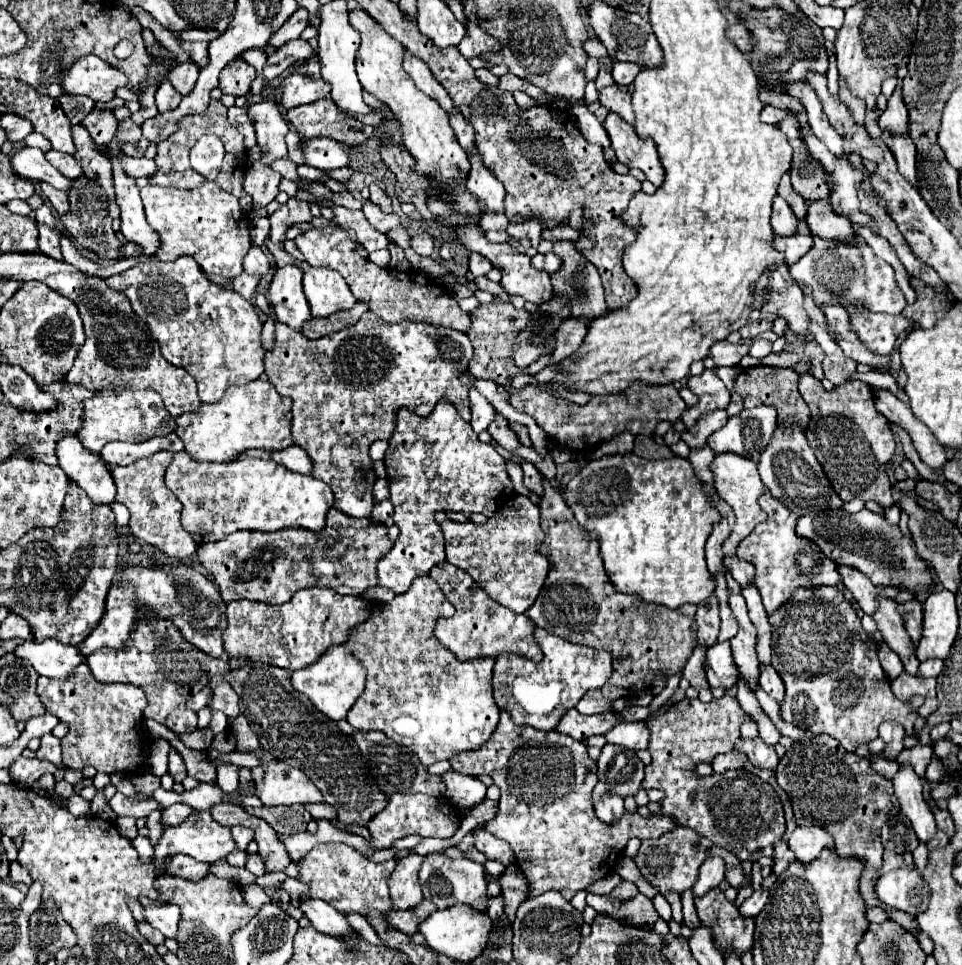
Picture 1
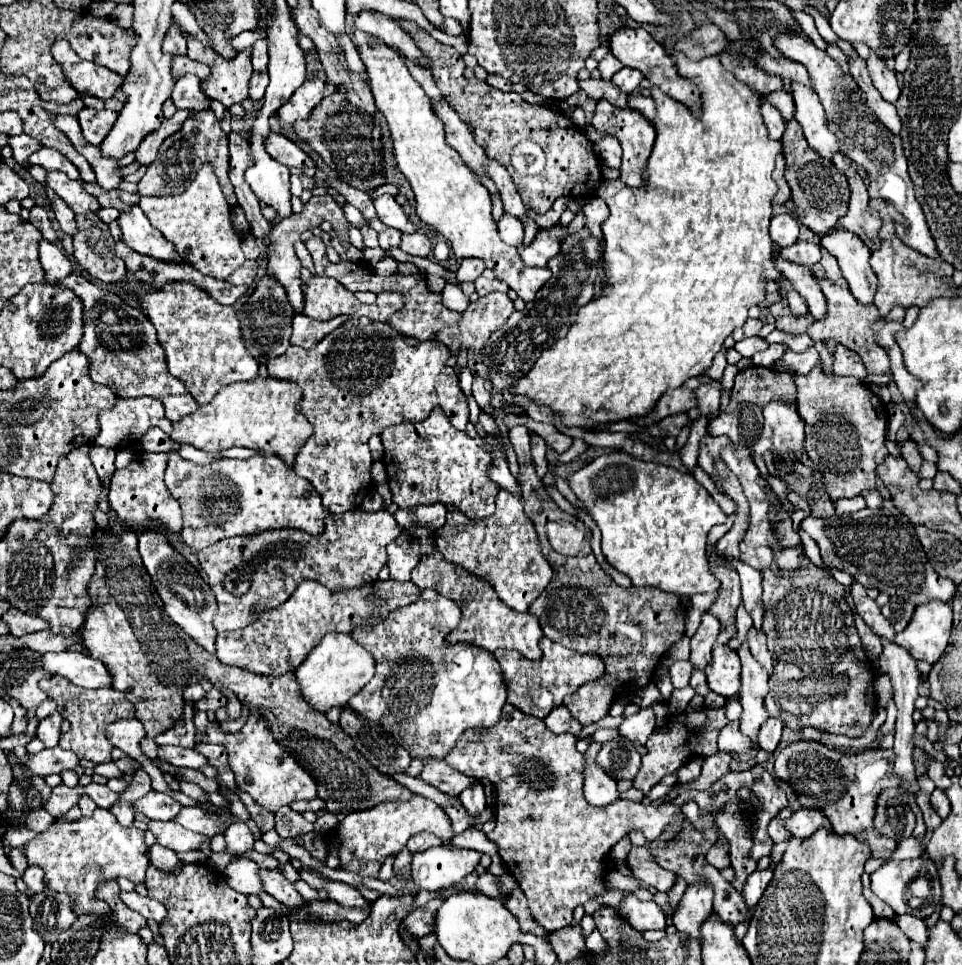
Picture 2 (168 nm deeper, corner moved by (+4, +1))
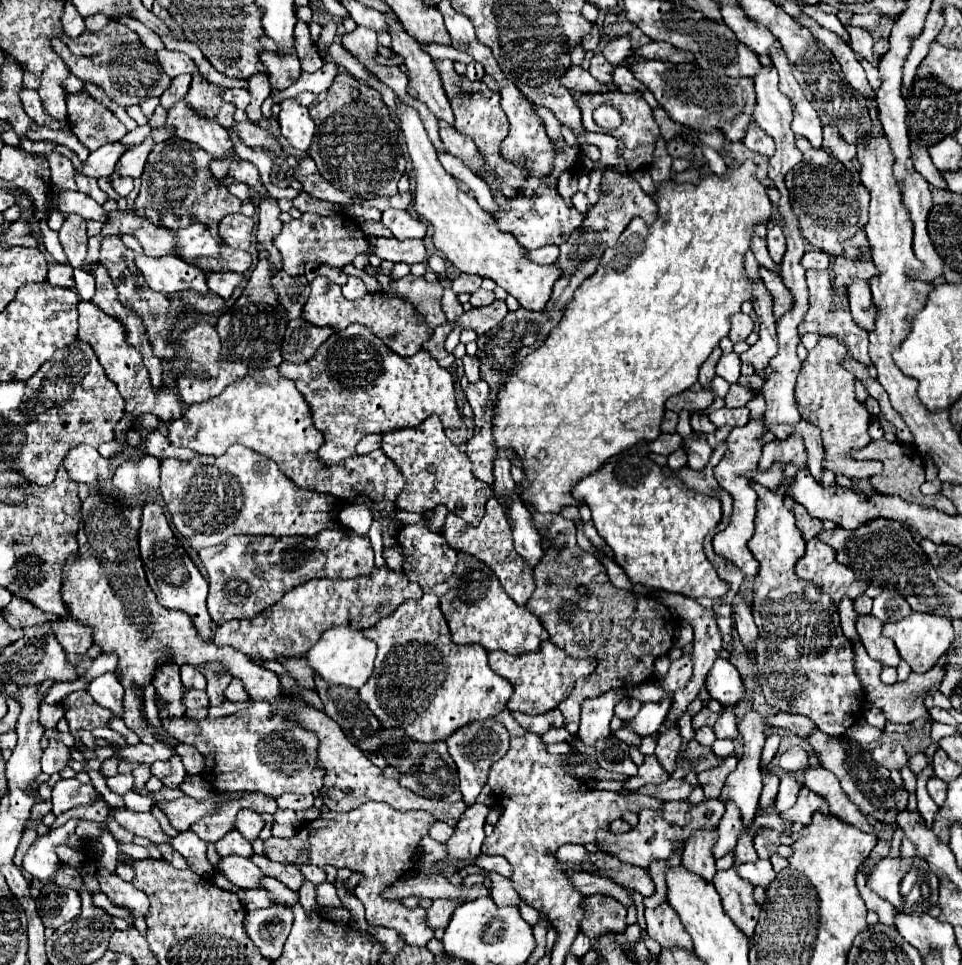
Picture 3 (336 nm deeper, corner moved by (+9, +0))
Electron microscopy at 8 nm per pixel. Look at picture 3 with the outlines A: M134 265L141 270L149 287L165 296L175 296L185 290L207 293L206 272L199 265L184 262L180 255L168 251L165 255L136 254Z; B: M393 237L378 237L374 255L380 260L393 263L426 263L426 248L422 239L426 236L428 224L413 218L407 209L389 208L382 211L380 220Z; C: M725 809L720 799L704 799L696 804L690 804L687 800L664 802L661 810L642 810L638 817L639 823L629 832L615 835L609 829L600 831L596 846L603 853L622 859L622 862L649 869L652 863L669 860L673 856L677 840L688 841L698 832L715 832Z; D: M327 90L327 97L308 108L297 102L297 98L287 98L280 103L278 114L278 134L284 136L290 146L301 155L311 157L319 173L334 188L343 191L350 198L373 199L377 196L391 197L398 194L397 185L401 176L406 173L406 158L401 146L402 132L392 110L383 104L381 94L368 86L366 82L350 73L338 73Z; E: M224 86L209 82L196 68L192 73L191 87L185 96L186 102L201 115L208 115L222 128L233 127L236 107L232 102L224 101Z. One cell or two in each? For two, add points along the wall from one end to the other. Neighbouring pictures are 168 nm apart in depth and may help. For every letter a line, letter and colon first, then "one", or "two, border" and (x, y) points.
A: one
B: two, border (393, 237), (399, 239), (421, 239)
C: one
D: two, border (310, 108), (308, 114), (314, 123), (314, 131), (304, 154)
E: one

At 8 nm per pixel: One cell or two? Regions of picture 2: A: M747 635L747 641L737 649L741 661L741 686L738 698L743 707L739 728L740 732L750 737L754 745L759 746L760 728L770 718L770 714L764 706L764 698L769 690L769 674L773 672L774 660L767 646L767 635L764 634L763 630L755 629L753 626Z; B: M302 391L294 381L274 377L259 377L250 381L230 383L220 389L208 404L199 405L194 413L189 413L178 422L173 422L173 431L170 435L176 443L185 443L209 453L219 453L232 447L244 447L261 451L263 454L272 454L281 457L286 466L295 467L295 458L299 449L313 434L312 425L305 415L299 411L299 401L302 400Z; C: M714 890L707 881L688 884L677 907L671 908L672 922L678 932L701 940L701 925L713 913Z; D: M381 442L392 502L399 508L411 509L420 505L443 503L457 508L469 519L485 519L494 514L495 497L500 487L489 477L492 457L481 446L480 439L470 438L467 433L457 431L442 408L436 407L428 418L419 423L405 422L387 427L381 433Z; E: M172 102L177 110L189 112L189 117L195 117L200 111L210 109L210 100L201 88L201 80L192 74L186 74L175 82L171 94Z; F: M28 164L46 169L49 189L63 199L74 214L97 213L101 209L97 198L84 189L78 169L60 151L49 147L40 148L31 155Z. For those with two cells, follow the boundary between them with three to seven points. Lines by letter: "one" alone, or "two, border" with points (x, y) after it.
A: two, border (746, 641), (749, 653), (769, 673)
B: one
C: one
D: one
E: one
F: two, border (48, 172), (58, 170), (68, 177), (78, 180)

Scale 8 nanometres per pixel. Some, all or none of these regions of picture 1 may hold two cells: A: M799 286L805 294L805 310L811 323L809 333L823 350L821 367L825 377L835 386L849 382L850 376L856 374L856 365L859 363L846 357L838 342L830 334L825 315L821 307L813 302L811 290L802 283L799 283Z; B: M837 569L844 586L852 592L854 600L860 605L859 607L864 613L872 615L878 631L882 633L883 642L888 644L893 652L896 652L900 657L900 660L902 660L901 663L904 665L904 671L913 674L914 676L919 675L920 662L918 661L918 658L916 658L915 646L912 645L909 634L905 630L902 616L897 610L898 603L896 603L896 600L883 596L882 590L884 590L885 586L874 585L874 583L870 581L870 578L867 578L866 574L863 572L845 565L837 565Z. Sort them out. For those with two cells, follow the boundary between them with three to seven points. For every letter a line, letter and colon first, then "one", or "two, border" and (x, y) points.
A: one
B: two, border (875, 585), (876, 608), (873, 614)

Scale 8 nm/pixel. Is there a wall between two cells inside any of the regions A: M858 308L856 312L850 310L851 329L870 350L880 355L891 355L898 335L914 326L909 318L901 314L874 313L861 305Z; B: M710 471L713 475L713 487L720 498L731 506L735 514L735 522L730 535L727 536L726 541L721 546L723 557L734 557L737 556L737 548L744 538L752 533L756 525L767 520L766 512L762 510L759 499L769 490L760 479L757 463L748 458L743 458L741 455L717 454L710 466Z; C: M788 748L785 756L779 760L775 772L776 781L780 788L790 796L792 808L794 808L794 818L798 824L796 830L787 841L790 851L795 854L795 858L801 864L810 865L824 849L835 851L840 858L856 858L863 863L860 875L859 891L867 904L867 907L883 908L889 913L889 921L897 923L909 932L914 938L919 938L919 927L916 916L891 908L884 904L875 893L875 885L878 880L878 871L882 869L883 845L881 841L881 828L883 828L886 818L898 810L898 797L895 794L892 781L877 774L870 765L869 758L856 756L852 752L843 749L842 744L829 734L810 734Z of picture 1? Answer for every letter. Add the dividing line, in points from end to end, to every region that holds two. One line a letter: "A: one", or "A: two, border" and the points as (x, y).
A: one
B: one
C: two, border (798, 826), (819, 825), (833, 839), (835, 850)

